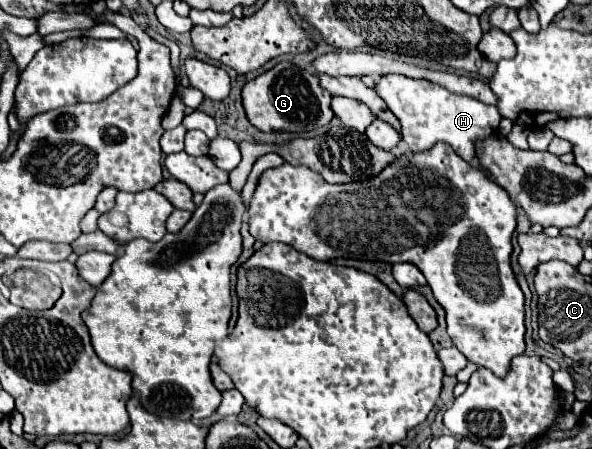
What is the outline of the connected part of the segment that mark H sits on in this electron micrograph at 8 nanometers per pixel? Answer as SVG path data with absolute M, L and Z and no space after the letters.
M389 74L377 78L377 94L403 126L403 142L413 150L429 150L437 142L447 142L467 162L475 158L475 140L489 138L499 128L501 116L495 106L483 104L469 96L459 96L429 80L413 80L407 76Z

